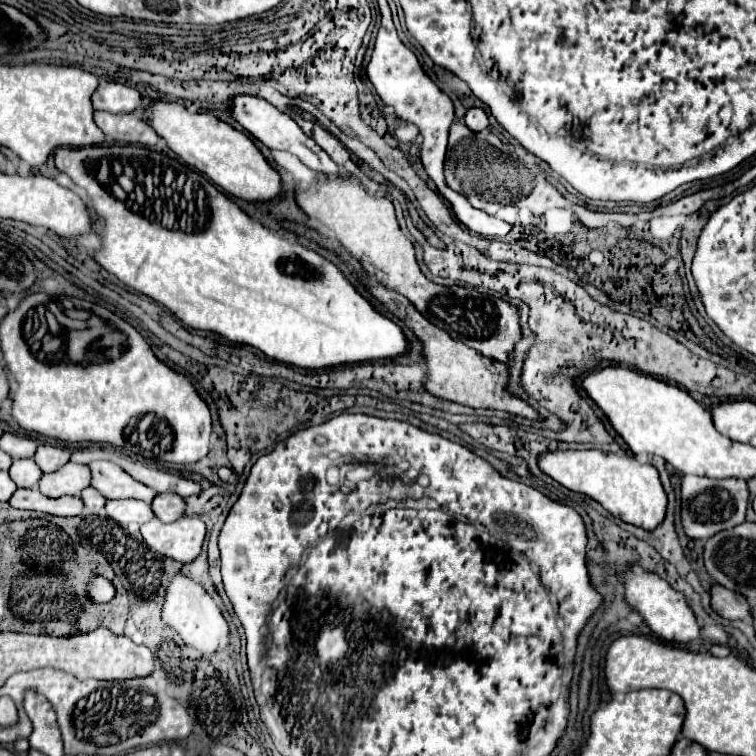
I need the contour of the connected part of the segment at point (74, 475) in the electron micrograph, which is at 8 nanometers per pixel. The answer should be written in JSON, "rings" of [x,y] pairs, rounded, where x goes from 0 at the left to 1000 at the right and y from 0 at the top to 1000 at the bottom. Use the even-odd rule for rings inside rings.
{"rings":[[[89,611],[78,624],[57,627],[57,635],[52,635],[52,648],[65,659],[104,656],[115,643],[120,643],[120,622],[99,611]]]}

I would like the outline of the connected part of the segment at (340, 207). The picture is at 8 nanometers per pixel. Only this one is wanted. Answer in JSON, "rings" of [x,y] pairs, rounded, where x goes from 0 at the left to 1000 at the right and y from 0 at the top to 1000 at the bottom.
{"rings":[[[454,230],[419,233],[403,251],[390,251],[390,267],[409,288],[422,291],[430,302],[440,304],[456,331],[470,339],[488,362],[515,384],[536,392],[565,423],[570,423],[570,429],[586,434],[599,450],[660,479],[668,479],[676,471],[679,455],[689,447],[684,410],[676,402],[626,381],[591,381],[565,370],[554,357],[546,323],[530,307],[520,270],[512,259],[488,257],[472,235]]]}

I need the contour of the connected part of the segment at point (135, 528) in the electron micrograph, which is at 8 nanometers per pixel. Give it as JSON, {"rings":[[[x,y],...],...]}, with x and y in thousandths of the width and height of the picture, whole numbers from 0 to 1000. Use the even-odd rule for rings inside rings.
{"rings":[[[143,661],[139,673],[142,683],[157,693],[167,706],[185,706],[185,696],[202,685],[200,669],[187,661]]]}

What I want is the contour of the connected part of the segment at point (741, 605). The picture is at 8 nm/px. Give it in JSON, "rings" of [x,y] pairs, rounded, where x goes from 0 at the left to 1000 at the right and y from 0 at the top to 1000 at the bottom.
{"rings":[[[954,772],[940,775],[940,804],[962,820],[985,820],[991,817],[991,799],[978,783],[967,783]]]}

